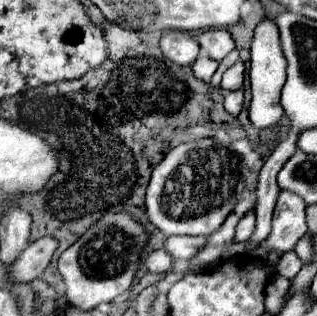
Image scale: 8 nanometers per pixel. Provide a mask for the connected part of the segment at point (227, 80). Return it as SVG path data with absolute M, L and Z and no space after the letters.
M236 62L228 72L224 72L220 86L224 90L238 90L242 88L242 82L244 82L244 64Z

